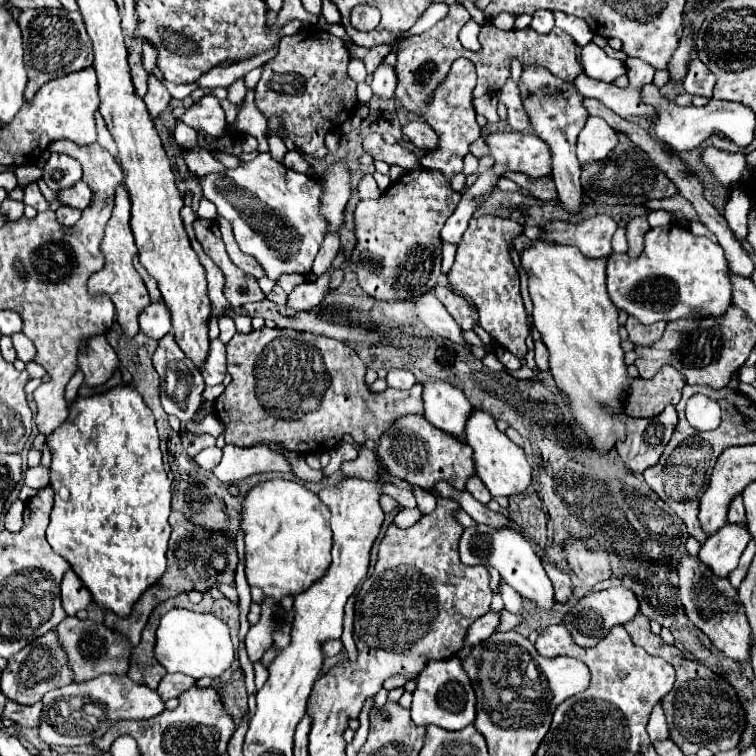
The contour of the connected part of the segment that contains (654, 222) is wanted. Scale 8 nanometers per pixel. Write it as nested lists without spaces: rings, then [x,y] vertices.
[[[662,209],[651,211],[648,214],[647,220],[652,228],[657,226],[666,226],[672,223],[674,220],[674,214]]]

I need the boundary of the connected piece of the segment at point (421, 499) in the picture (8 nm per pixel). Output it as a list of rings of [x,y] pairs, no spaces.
[[[409,484],[411,486],[411,492],[415,494],[415,498],[417,498],[417,508],[421,510],[421,514],[429,514],[433,508],[435,508],[435,502],[433,502],[433,506],[429,504],[429,492],[425,492],[423,488],[419,488],[419,486],[415,486],[415,484]]]

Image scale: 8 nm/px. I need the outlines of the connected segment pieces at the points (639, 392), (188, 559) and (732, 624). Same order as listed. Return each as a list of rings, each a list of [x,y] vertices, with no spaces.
[[[663,366],[663,370],[659,370],[659,374],[651,380],[635,378],[625,400],[625,412],[635,418],[651,418],[661,414],[665,406],[675,406],[681,400],[683,386],[685,378],[673,366]]]
[[[175,510],[171,512],[169,522],[173,526],[173,532],[171,532],[169,550],[167,550],[167,564],[169,564],[167,572],[159,578],[159,582],[155,582],[151,588],[145,590],[145,594],[137,600],[131,616],[119,618],[113,612],[105,614],[105,624],[111,626],[113,630],[127,634],[133,646],[139,644],[141,630],[147,624],[147,618],[151,616],[151,610],[155,610],[157,604],[165,602],[167,598],[175,594],[187,594],[191,590],[207,592],[217,584],[235,584],[235,568],[239,564],[239,556],[237,556],[237,546],[227,532],[207,530],[205,526],[199,526],[187,520],[181,512],[175,512]]]
[[[689,554],[679,564],[679,596],[689,620],[709,636],[709,640],[731,660],[745,662],[751,654],[751,626],[747,622],[737,590],[727,578],[717,578],[707,566]]]

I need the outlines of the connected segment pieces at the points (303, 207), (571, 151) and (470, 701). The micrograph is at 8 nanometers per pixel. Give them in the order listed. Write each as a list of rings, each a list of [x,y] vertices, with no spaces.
[[[257,154],[251,162],[243,162],[237,168],[225,168],[223,172],[211,172],[201,178],[201,190],[207,200],[217,206],[219,216],[227,218],[233,224],[235,240],[241,252],[253,256],[265,270],[265,276],[277,282],[283,274],[311,274],[313,260],[325,236],[325,220],[319,218],[319,178],[295,172],[277,160],[271,154]]]
[[[523,66],[521,78],[519,78],[519,92],[521,92],[523,108],[529,116],[531,128],[551,150],[551,178],[555,180],[559,202],[569,212],[579,212],[581,208],[581,180],[579,180],[581,164],[575,156],[575,140],[589,118],[583,106],[585,96],[575,88],[573,82],[563,82],[561,78],[553,76],[543,66]]]
[[[457,656],[429,662],[417,678],[417,690],[413,692],[411,704],[411,720],[417,726],[435,724],[443,730],[461,730],[475,720],[475,700],[477,698],[471,680],[467,678],[467,672],[463,670],[463,664]]]

